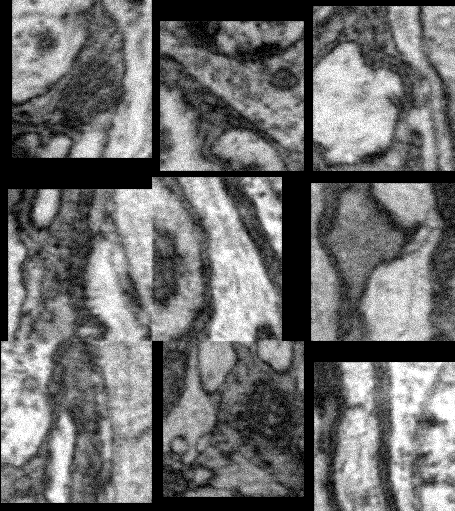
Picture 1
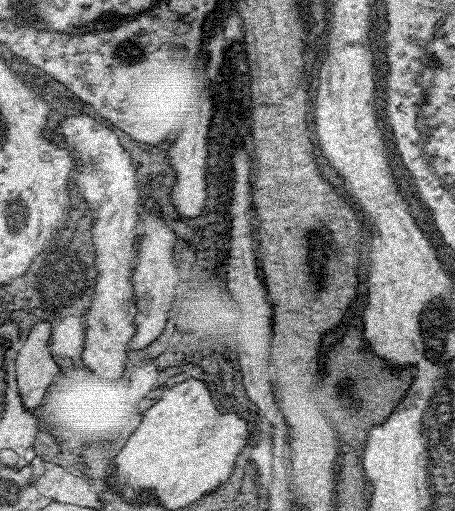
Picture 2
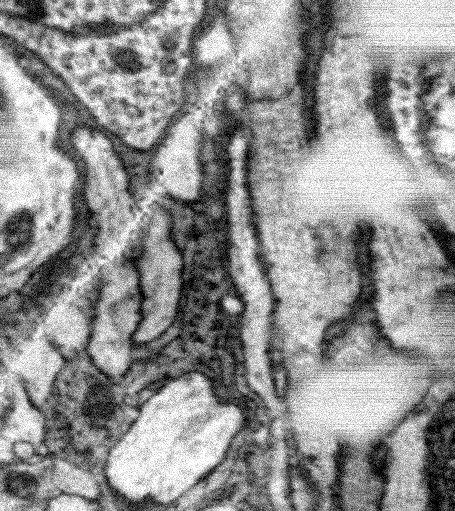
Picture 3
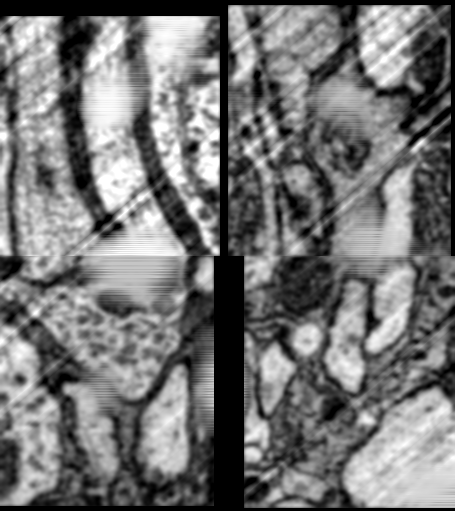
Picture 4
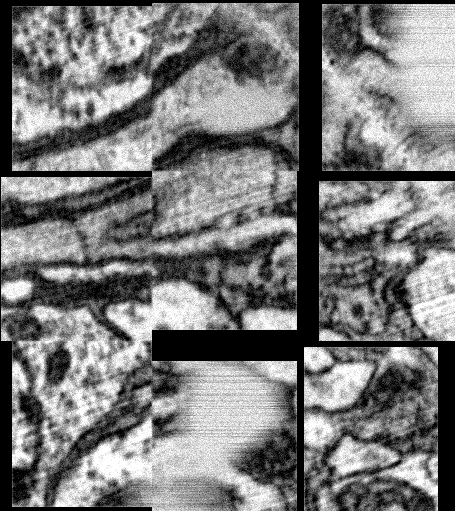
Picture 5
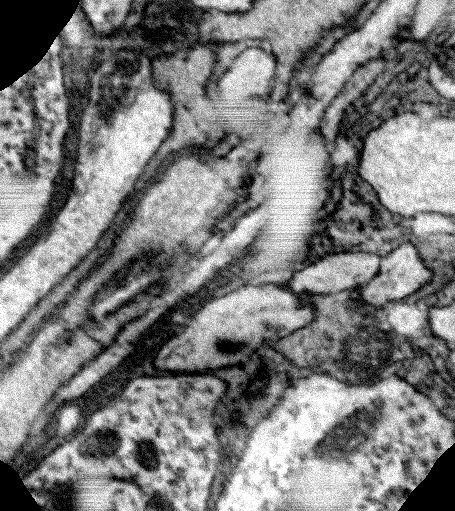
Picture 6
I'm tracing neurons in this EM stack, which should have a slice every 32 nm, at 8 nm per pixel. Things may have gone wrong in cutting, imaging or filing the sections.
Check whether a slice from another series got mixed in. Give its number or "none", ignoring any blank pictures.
none

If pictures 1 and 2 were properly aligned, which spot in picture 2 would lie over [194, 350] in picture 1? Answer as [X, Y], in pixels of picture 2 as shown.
[12, 366]

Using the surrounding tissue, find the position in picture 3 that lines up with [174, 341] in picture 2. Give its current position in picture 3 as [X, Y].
[183, 331]

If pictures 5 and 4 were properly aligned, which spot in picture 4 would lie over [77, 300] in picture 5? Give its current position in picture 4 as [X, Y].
[191, 336]

